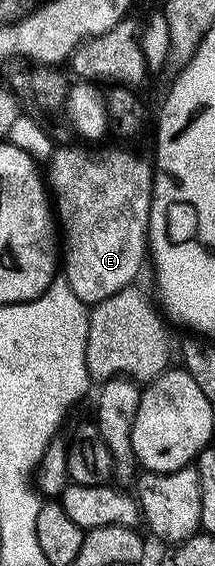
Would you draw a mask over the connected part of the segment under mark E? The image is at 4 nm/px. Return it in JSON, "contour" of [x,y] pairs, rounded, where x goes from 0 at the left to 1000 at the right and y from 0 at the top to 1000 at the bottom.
{"contour":[[[302,256],[251,261],[219,286],[219,334],[237,343],[237,362],[256,371],[256,390],[274,399],[274,468],[293,477],[293,493],[349,514],[349,521],[400,542],[456,539],[479,528],[535,521],[535,514],[572,514],[623,502],[619,496],[656,482],[656,466],[684,461],[684,424],[693,420],[693,373],[712,350],[712,302],[688,283],[651,284],[619,270],[581,263],[488,263],[474,270],[428,270],[414,263],[372,263],[358,256]]]}

